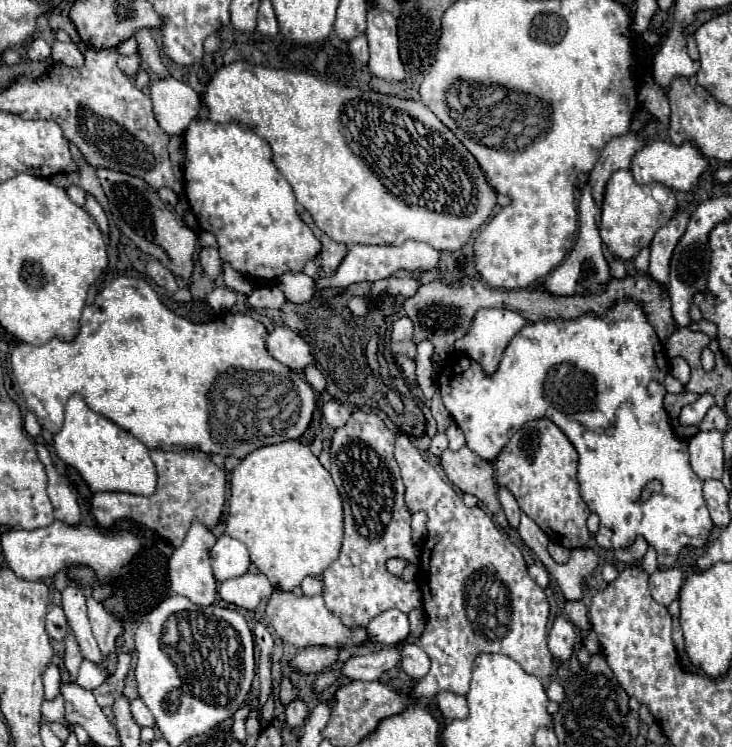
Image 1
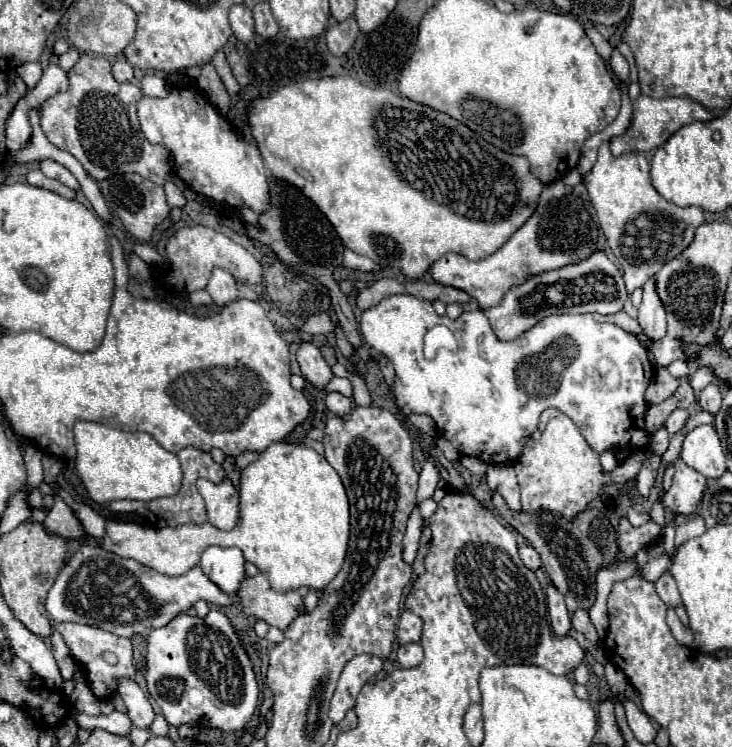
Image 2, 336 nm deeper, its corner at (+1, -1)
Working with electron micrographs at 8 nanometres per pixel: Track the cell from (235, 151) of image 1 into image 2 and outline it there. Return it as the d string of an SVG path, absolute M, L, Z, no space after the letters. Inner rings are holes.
M176 88L164 98L142 96L138 104L138 120L150 144L170 150L176 174L194 192L206 196L214 204L228 204L232 208L246 204L256 214L262 214L270 208L268 180L258 148L242 140L232 130L228 120L222 118L200 92Z

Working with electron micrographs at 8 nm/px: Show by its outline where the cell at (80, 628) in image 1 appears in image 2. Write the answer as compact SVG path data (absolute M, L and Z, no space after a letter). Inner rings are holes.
M120 680L118 686L118 694L122 696L124 704L128 706L128 716L132 720L134 726L150 730L150 724L154 722L154 710L150 700L146 698L146 694L142 692L142 688L134 682L134 680Z

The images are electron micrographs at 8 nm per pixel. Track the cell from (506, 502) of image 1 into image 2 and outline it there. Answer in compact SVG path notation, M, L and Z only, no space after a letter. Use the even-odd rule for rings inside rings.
M490 464L486 472L486 482L492 492L500 492L506 500L506 504L520 512L520 490L518 490L518 480L512 464Z

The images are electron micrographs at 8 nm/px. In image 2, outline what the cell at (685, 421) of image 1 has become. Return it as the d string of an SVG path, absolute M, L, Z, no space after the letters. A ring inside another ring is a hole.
M682 408L674 410L674 412L668 416L668 420L666 420L666 430L668 430L668 434L674 436L678 430L682 430L686 418L688 418L688 410L682 410Z

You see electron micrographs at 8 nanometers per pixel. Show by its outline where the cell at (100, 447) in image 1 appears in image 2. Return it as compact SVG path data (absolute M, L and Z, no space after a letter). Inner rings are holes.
M76 422L76 470L88 496L98 504L114 500L150 502L164 496L174 496L182 484L182 468L176 454L164 450L146 432L126 432L98 422Z

